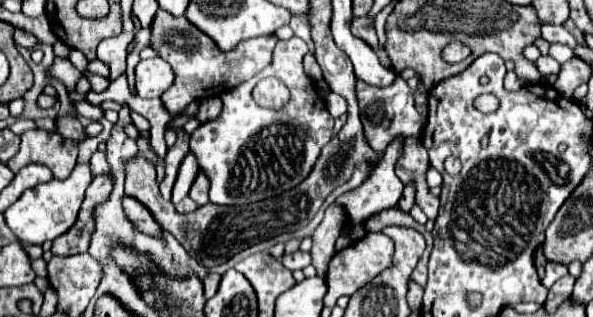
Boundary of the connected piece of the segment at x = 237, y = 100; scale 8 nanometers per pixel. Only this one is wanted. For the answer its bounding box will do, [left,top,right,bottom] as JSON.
[191,38,333,204]

